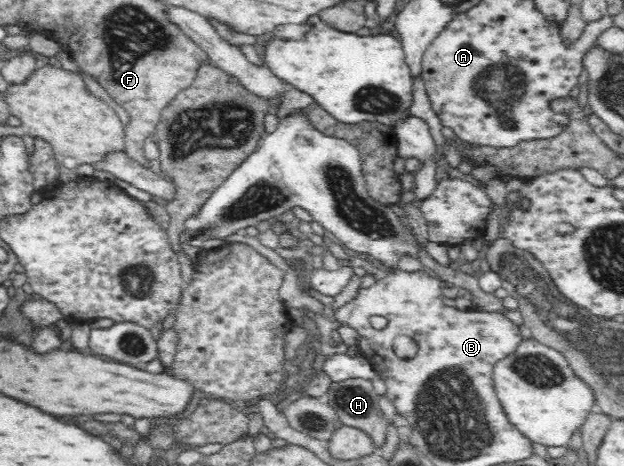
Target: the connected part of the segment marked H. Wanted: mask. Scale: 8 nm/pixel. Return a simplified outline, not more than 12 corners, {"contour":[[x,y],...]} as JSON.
{"contour":[[371,380],[332,382],[319,399],[378,449],[389,421]]}

